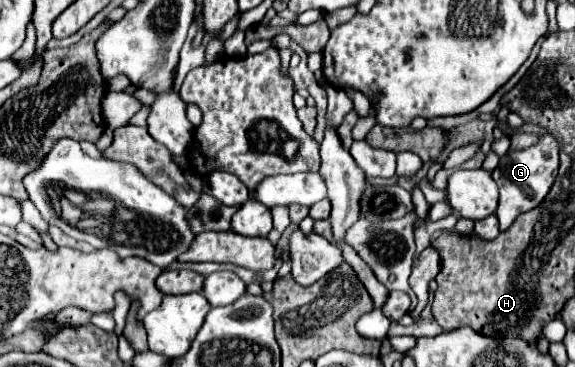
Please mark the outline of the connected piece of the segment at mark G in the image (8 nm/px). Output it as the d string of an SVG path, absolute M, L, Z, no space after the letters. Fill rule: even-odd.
M525 124L523 130L537 134L539 142L521 152L507 152L507 156L503 156L499 166L493 170L493 178L499 186L499 208L495 214L499 218L501 230L507 230L519 214L523 214L543 202L543 198L547 196L547 192L551 190L551 186L555 182L557 168L559 168L559 144L555 144L555 138L551 138L545 130L541 130L539 126L533 126L533 124Z

